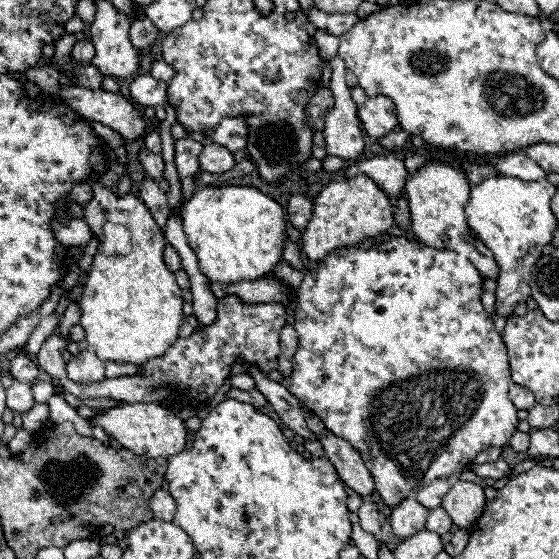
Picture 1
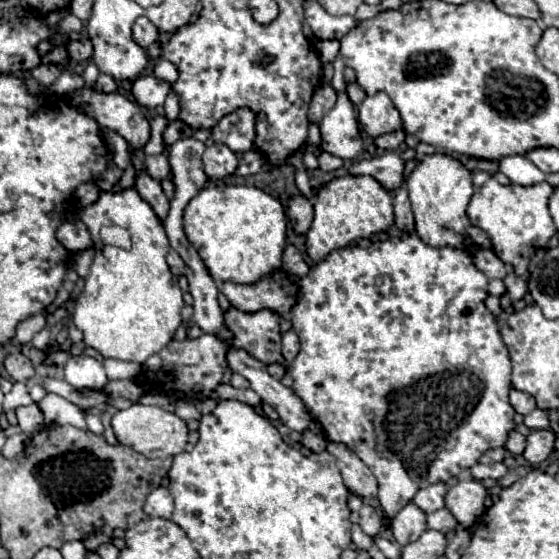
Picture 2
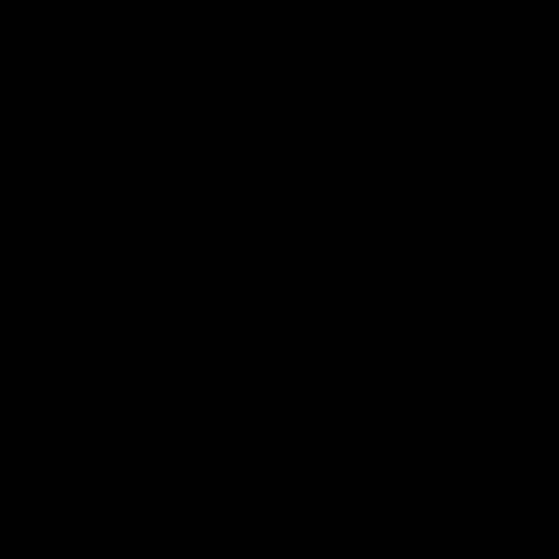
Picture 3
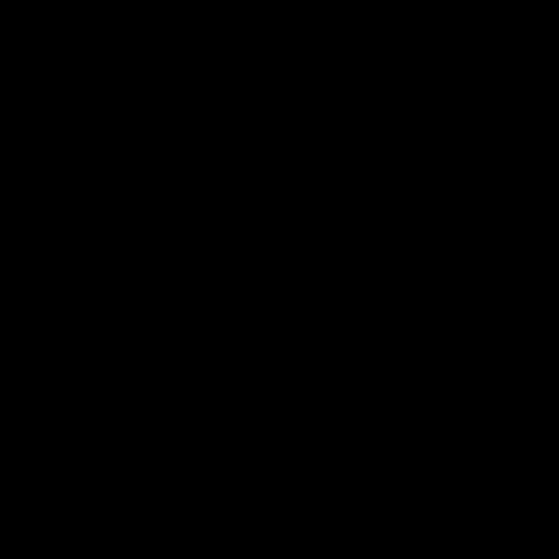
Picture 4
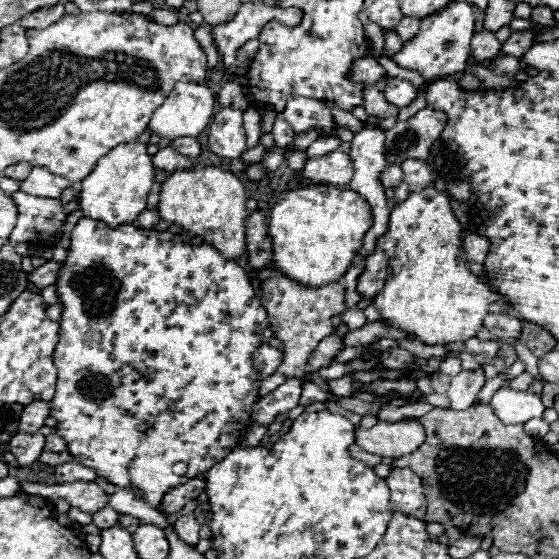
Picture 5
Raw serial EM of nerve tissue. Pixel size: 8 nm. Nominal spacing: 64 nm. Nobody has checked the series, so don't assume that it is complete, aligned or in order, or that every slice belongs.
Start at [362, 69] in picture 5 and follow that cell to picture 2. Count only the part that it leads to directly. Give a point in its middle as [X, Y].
[168, 71]

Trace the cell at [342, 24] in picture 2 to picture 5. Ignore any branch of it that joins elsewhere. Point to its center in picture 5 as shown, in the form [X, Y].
[251, 18]

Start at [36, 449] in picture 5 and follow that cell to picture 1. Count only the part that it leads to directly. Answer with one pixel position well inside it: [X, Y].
[545, 443]

